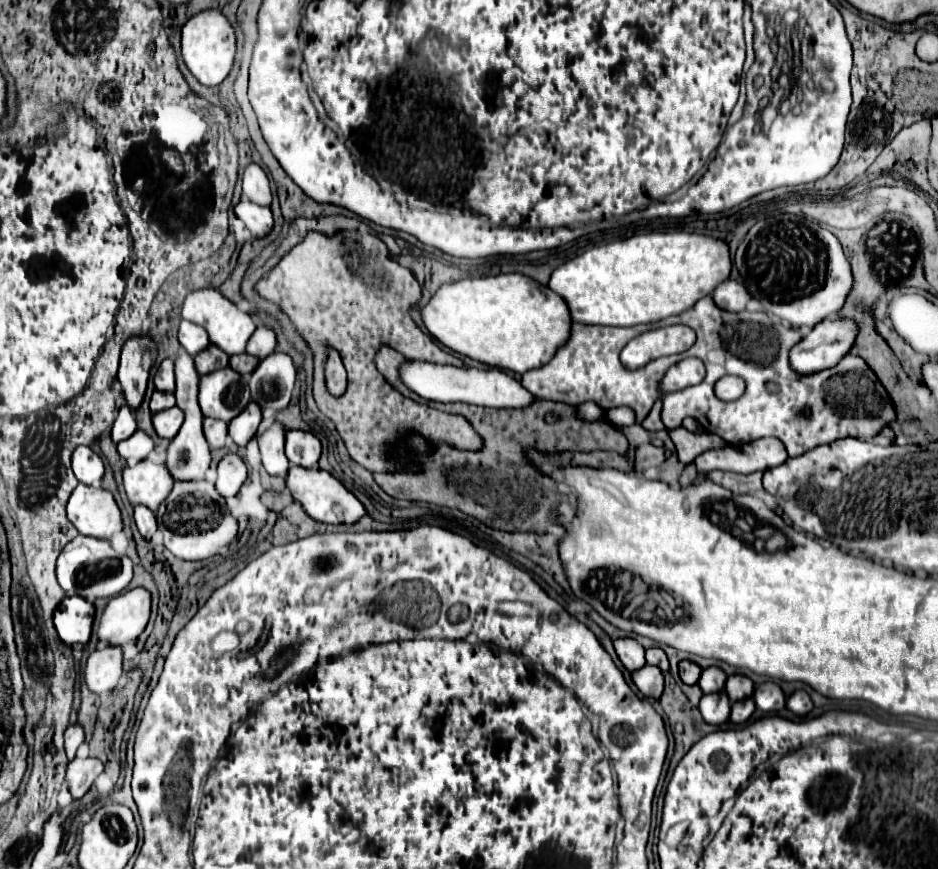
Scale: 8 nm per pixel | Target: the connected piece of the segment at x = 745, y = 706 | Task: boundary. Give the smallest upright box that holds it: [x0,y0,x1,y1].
[731,698,755,724]

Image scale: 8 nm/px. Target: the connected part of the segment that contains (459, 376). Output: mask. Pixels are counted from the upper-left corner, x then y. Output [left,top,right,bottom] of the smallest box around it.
[399,358,535,408]

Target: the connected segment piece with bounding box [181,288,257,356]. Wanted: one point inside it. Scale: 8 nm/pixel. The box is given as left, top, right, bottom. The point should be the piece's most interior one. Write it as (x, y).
(229, 329)

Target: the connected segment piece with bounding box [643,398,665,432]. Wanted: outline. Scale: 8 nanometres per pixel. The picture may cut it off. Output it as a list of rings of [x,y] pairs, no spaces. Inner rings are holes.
[[[661,398],[653,404],[649,416],[643,420],[643,428],[645,428],[645,430],[655,432],[655,430],[663,430],[663,428],[665,428],[663,422],[661,422],[661,418],[659,418],[659,412],[661,412]]]

